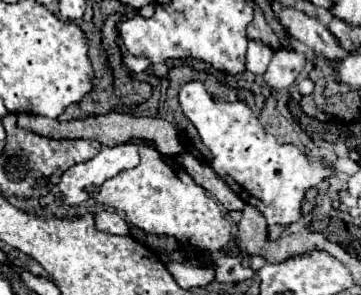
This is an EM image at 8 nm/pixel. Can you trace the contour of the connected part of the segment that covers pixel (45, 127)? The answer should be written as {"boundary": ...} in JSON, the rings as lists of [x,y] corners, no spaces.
{"boundary":[[[108,113],[108,115],[60,123],[56,119],[42,117],[42,115],[18,115],[18,127],[42,137],[50,137],[50,139],[98,139],[104,145],[120,145],[131,139],[146,139],[146,141],[154,141],[156,149],[168,157],[180,155],[184,151],[178,141],[174,125],[159,117],[134,117],[129,113]]]}

